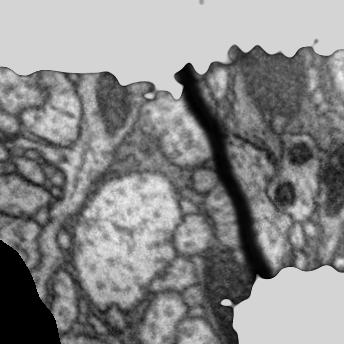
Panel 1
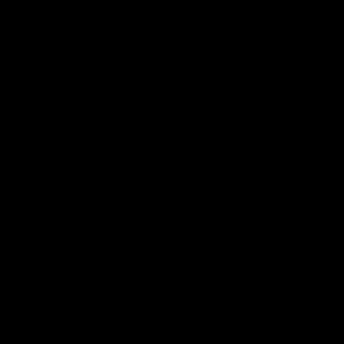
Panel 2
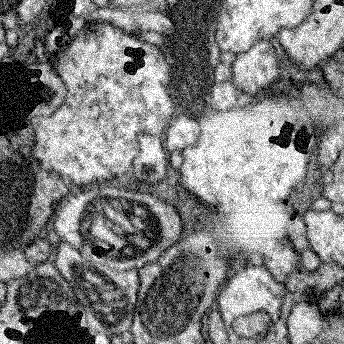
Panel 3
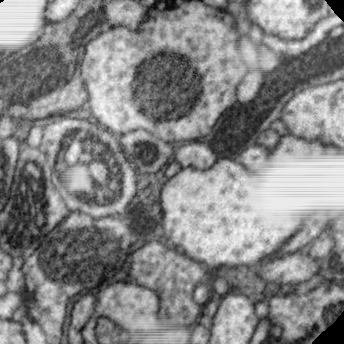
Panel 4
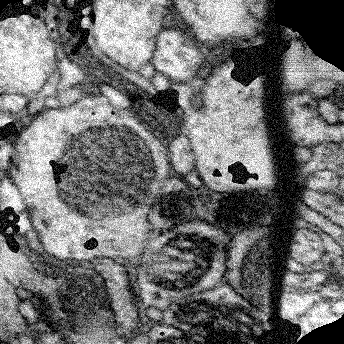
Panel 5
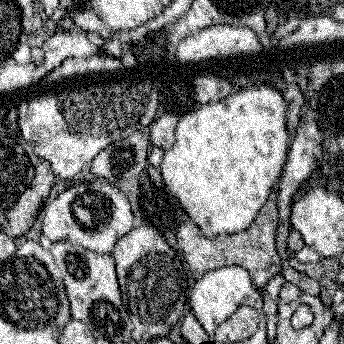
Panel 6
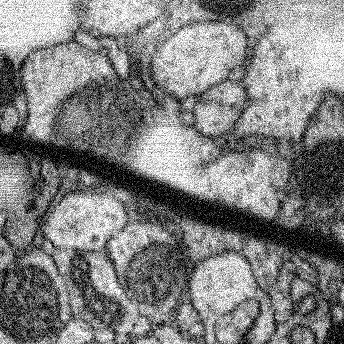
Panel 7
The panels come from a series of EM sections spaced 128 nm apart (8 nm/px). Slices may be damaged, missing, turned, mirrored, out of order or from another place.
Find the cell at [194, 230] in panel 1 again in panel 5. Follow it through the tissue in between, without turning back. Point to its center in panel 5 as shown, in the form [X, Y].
[182, 153]

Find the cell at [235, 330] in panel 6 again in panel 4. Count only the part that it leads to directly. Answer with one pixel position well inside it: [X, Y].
[110, 336]

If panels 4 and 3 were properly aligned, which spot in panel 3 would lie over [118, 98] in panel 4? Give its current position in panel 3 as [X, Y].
[81, 160]

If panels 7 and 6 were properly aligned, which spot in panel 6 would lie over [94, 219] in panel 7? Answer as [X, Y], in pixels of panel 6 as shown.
[87, 220]

